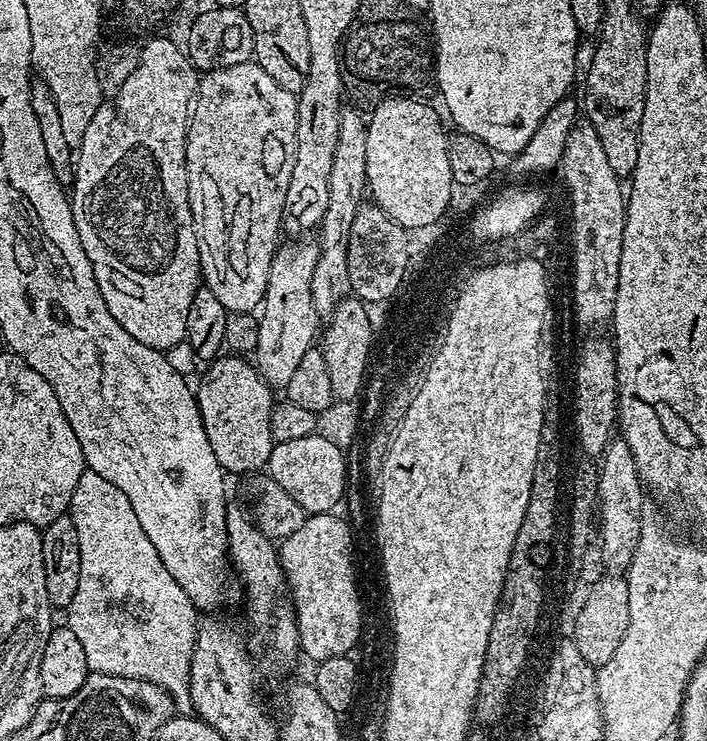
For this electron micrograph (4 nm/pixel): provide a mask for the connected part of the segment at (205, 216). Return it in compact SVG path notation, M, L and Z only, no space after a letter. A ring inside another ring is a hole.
M255 62L240 64L231 70L224 70L214 74L208 73L205 77L200 78L200 86L196 89L196 96L188 122L188 137L186 138L188 197L190 198L190 210L196 227L196 237L200 239L200 270L203 283L212 291L214 298L218 298L218 302L222 302L222 306L229 314L252 311L255 313L264 302L272 259L276 256L276 249L282 240L286 190L290 186L290 174L294 174L297 99L297 93L284 90L282 86L278 86L278 83L274 82L274 79L270 78L270 75L262 70L262 66Z

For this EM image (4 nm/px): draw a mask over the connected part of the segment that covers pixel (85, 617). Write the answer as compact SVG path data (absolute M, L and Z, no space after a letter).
M85 470L82 478L78 478L78 486L74 486L70 515L78 529L82 571L74 602L70 602L66 610L66 626L74 630L74 634L80 639L89 672L154 682L154 686L169 692L173 705L181 713L191 713L190 662L196 645L198 609L190 602L186 590L182 590L182 586L174 582L170 570L166 570L166 562L158 558L158 550L154 550L154 542L146 538L142 522L138 522L138 514L134 514L134 506L130 506L130 498L126 498L126 494L118 490L118 486L106 482L102 474Z

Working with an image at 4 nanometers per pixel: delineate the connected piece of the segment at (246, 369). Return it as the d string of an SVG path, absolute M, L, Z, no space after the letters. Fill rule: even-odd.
M221 355L211 361L207 368L208 373L200 388L198 384L198 399L202 426L206 430L206 438L210 438L214 458L218 458L225 473L259 473L267 465L274 443L270 430L273 389L268 387L255 367L240 356Z

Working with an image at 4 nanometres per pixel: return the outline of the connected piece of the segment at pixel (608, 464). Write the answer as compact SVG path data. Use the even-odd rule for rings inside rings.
M622 438L609 440L599 464L600 472L595 477L595 489L596 499L599 500L601 558L609 570L626 570L634 558L634 550L638 550L640 527L646 515L646 489L638 474L638 466L634 466L634 454L630 454L630 446L626 446Z

